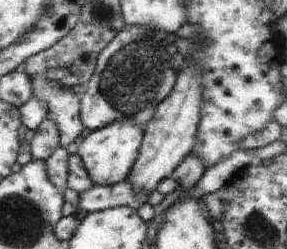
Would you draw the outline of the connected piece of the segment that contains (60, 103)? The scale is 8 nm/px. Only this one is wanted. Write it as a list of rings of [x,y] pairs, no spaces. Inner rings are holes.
[[[33,76],[33,96],[48,104],[49,118],[58,128],[58,147],[67,148],[79,136],[83,124],[79,119],[79,95],[62,88],[58,82],[52,82],[46,76]]]

